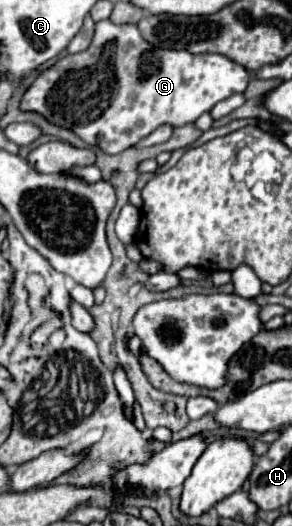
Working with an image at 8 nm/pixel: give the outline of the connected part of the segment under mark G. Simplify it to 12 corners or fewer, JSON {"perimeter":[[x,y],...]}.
{"perimeter":[[100,20],[20,110],[104,154],[192,124],[244,66]]}

